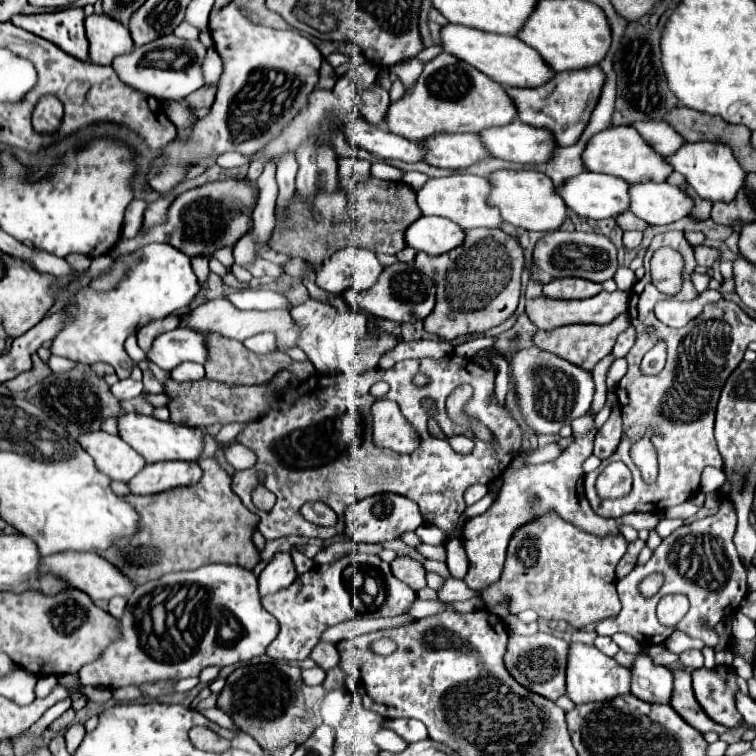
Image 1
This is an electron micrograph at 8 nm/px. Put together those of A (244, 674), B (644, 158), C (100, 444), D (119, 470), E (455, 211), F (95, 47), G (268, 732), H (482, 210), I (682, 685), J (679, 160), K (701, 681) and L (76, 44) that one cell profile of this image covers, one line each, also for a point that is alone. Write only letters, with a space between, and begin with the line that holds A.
A G
B
C D
E H
F
I
J
K
L

